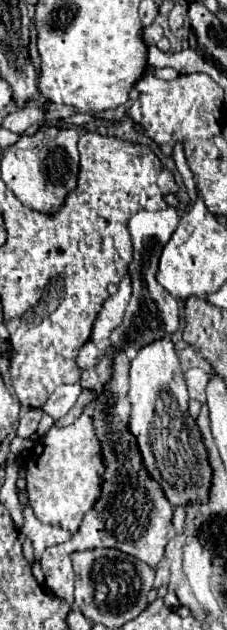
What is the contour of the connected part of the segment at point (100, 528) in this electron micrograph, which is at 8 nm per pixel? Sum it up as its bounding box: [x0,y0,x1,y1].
[41,352,173,598]

